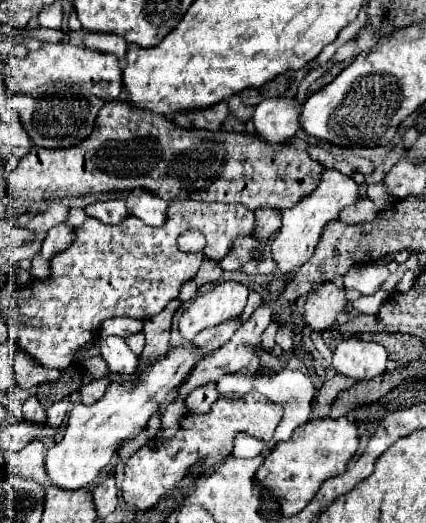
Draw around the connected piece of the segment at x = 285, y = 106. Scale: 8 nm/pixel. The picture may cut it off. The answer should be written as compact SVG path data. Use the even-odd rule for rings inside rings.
M267 98L263 100L255 114L253 124L257 128L257 134L271 142L273 146L279 146L295 136L295 132L301 128L299 114L303 104L297 102L297 98Z

